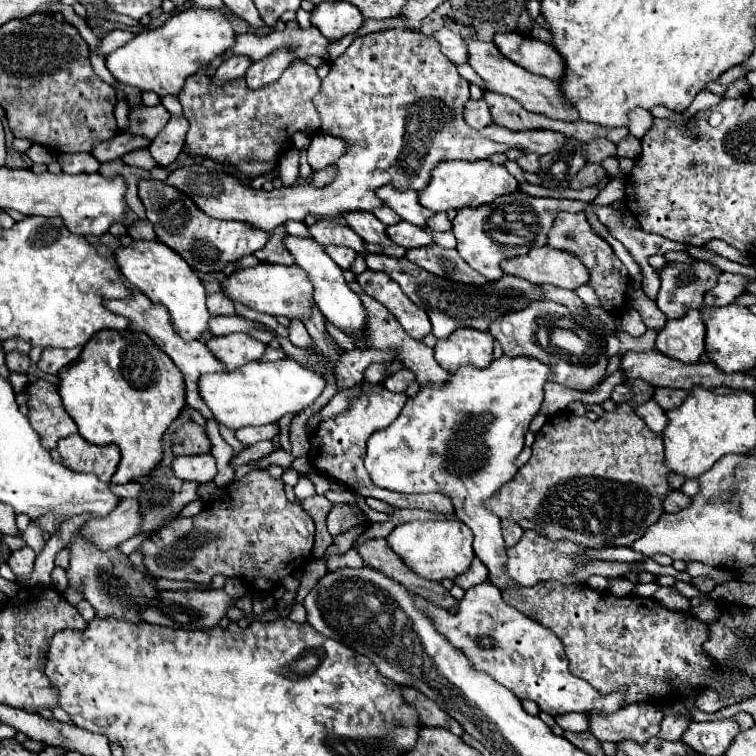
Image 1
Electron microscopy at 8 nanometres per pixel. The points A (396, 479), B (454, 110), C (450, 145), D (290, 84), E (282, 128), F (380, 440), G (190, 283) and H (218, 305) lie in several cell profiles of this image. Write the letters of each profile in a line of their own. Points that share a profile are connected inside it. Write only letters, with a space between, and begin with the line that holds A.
A F
B C
D E
G
H

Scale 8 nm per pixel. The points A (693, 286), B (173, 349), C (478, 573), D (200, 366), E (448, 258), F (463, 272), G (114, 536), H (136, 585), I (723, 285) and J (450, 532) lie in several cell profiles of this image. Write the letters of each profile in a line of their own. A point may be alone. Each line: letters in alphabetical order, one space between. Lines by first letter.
A
B D
C
E F
G
H
I
J

